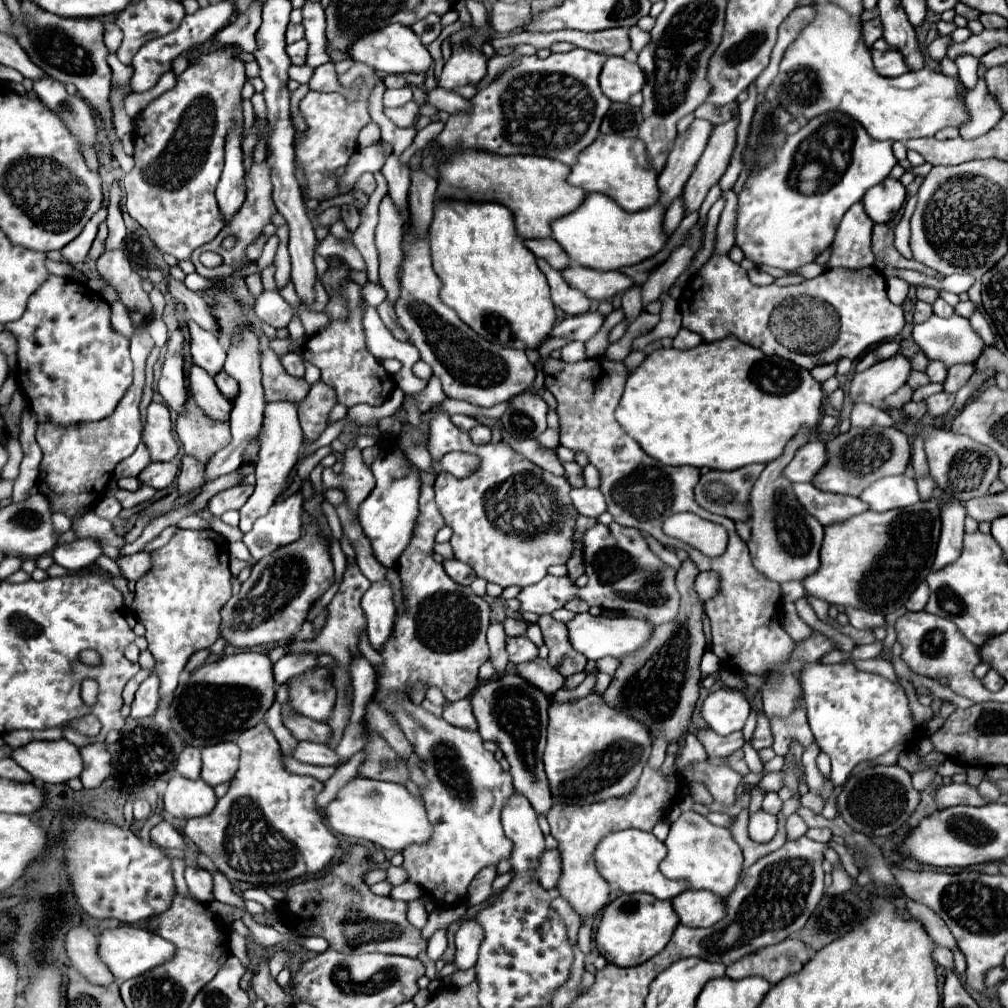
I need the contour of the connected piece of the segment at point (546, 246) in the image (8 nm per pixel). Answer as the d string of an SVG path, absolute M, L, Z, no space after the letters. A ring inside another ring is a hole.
M551 237L547 239L527 239L525 241L525 247L535 255L535 257L541 257L545 259L553 269L561 271L569 265L569 259L565 255L565 251L559 247L559 243Z

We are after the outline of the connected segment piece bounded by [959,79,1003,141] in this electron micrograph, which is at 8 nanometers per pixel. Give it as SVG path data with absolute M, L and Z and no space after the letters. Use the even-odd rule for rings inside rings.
M979 79L975 89L971 89L967 93L965 111L967 111L969 119L959 127L959 131L961 131L961 137L967 141L985 135L1003 117L1003 111L999 109L995 99L987 93L987 85L983 79Z

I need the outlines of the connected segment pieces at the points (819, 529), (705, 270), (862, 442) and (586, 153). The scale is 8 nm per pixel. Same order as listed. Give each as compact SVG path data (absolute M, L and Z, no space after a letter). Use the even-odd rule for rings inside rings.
M801 431L793 441L787 443L783 455L771 463L767 463L765 471L753 485L751 493L751 539L747 541L751 561L769 579L783 583L783 581L801 581L809 573L817 571L819 567L819 549L823 541L823 525L813 519L805 511L805 507L797 501L793 493L793 483L781 475L783 467L793 459L793 453L805 445L807 441L813 441L815 435L809 435L807 431Z
M729 189L723 193L723 199L725 207L717 225L713 253L695 273L695 281L693 277L689 279L679 299L685 329L699 333L707 343L731 333L739 341L761 349L765 355L785 357L805 369L835 363L841 357L855 361L867 347L893 339L903 329L903 309L887 299L887 281L877 275L879 271L875 267L827 269L815 279L789 287L753 285L747 271L727 257L727 251L735 243L733 227L737 195Z
M851 427L847 433L833 435L825 443L825 447L829 459L821 467L821 471L813 477L811 483L819 491L841 493L851 497L859 497L861 491L865 491L871 483L875 483L881 477L901 475L911 459L911 447L907 435L897 427L869 427L869 429Z
M599 135L587 149L577 155L577 163L567 177L569 185L577 185L585 191L597 191L611 197L625 211L641 211L657 203L657 173L647 163L643 141L625 139L617 135Z

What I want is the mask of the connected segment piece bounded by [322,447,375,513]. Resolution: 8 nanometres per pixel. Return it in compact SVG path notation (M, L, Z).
M347 447L341 457L341 463L343 463L343 471L339 475L331 471L323 473L322 484L325 489L339 488L345 491L347 503L351 505L353 513L357 513L359 503L373 491L375 477L371 469L363 465L361 449L357 447Z

